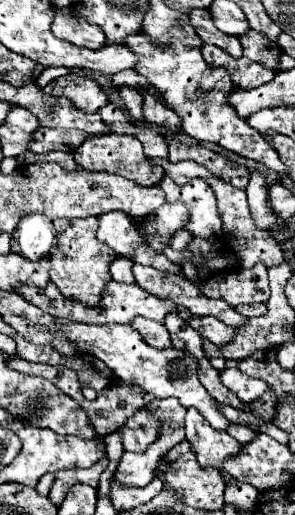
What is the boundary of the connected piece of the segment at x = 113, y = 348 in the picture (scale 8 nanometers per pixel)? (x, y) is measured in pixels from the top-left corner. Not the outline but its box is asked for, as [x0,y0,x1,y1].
[55,318,231,432]

